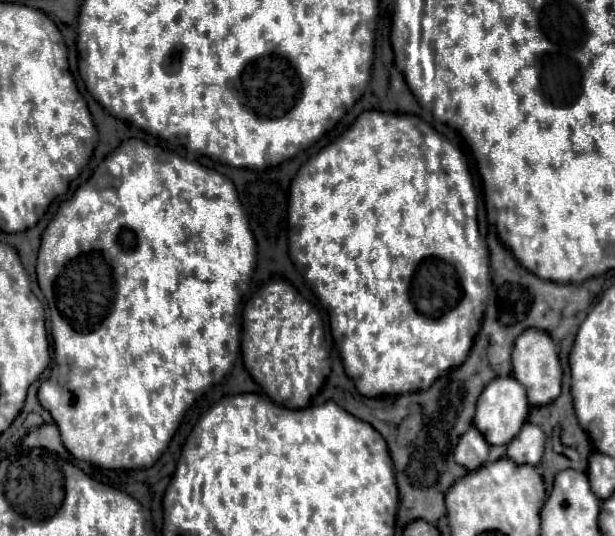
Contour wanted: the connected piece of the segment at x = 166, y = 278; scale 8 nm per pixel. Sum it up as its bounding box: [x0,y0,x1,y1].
[36,138,257,470]

